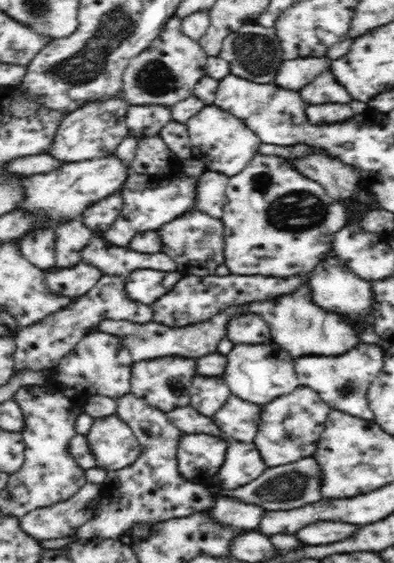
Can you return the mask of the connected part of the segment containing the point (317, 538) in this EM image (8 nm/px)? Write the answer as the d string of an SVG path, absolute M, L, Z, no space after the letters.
M318 521L318 523L306 525L304 529L300 529L296 533L296 537L300 537L300 541L306 543L306 545L326 545L326 543L348 539L356 531L358 531L358 527L350 525L350 523L330 523L330 521L326 523L326 521Z

